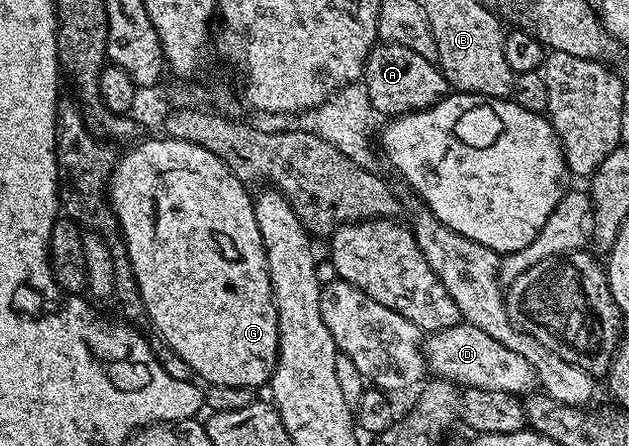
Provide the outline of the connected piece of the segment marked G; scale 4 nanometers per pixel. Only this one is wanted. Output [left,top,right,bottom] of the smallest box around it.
[106,137,280,389]

